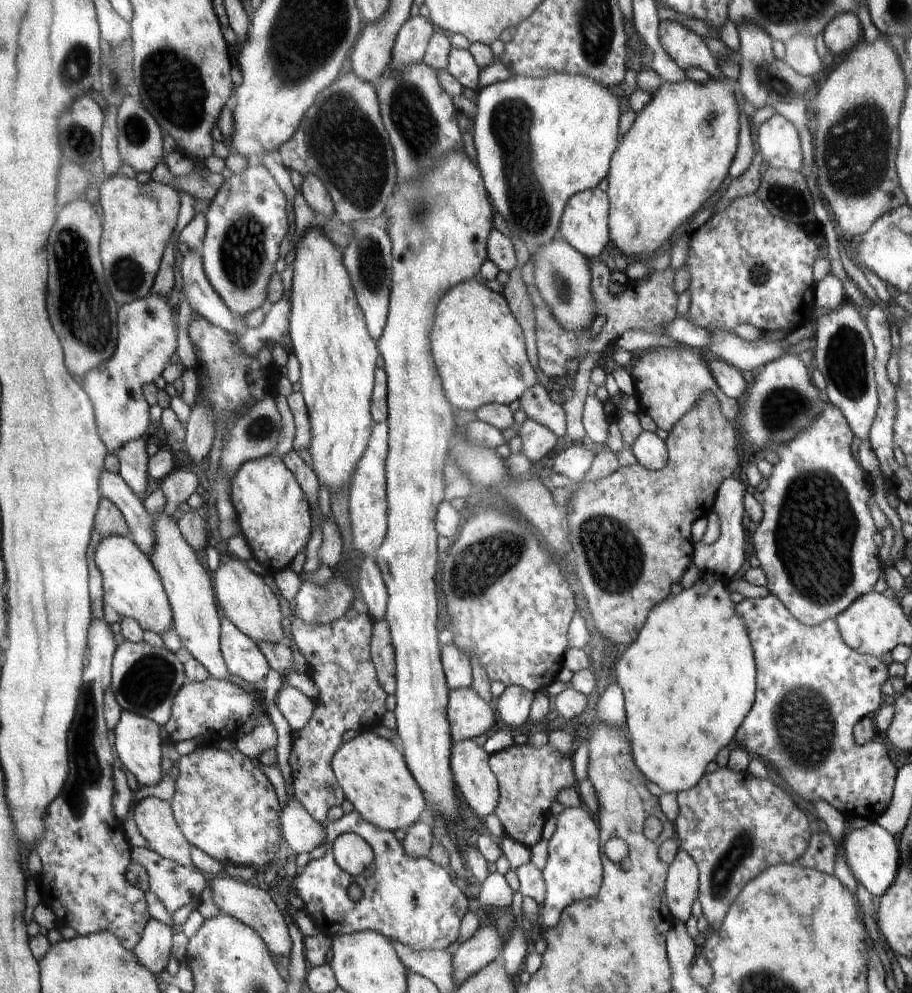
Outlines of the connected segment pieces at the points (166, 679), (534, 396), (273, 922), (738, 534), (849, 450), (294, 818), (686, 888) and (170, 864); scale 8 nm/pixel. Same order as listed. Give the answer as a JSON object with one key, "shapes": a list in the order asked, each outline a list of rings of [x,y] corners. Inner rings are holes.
{"shapes":[[[[124,641],[119,646],[113,664],[114,694],[124,710],[130,710],[139,716],[147,717],[160,726],[166,726],[171,719],[172,700],[178,695],[184,682],[184,668],[175,654],[148,642],[138,644]],[[162,684],[164,684],[164,702],[162,702]]],[[[536,384],[536,387],[520,396],[520,409],[524,410],[527,418],[550,428],[557,438],[565,437],[567,430],[565,409],[552,401],[552,396],[542,384]]],[[[214,878],[209,887],[212,891],[214,905],[220,908],[224,915],[235,917],[236,920],[242,921],[244,925],[255,929],[259,936],[267,942],[272,955],[290,956],[292,942],[290,942],[286,920],[280,914],[280,910],[276,908],[274,900],[268,896],[268,891],[254,888],[254,886],[250,886],[250,883],[238,882],[238,880],[232,880],[232,878]]],[[[738,477],[728,478],[720,484],[720,491],[716,496],[715,510],[716,517],[720,524],[720,536],[716,542],[704,545],[702,542],[696,544],[694,552],[695,565],[700,573],[718,574],[718,576],[734,576],[744,564],[747,556],[744,540],[744,494],[747,490]]],[[[828,402],[822,410],[822,414],[806,428],[802,430],[794,440],[790,440],[788,444],[778,446],[776,456],[778,462],[772,464],[772,472],[768,477],[767,488],[762,492],[764,502],[761,506],[763,509],[763,518],[754,537],[752,544],[756,551],[756,557],[760,561],[760,568],[767,579],[766,588],[774,596],[779,597],[780,601],[787,606],[792,614],[804,625],[817,626],[821,625],[824,620],[829,620],[841,615],[846,608],[851,607],[860,596],[868,595],[870,592],[876,592],[876,584],[878,584],[878,576],[884,572],[884,556],[880,556],[880,546],[876,546],[876,536],[881,536],[880,528],[876,528],[876,516],[872,516],[872,507],[874,496],[876,496],[876,488],[873,488],[874,477],[864,470],[864,464],[860,463],[858,449],[860,440],[856,438],[856,434],[852,433],[852,428],[848,425],[847,418],[843,416],[834,404]]],[[[295,798],[288,800],[280,818],[283,837],[290,852],[297,856],[322,851],[327,839],[326,829]]],[[[679,849],[668,866],[666,894],[667,904],[680,922],[686,923],[699,890],[699,873],[690,854]]],[[[135,848],[135,860],[137,864],[142,864],[146,870],[149,879],[149,891],[154,892],[160,902],[166,906],[170,914],[186,906],[187,904],[196,903],[204,890],[206,890],[206,878],[202,872],[194,872],[191,868],[185,868],[175,861],[159,856],[155,851],[149,848]]]]}

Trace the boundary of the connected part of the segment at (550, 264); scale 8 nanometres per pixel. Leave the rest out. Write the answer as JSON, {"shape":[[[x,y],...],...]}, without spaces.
{"shape":[[[563,238],[544,244],[540,250],[534,250],[534,254],[531,254],[531,256],[536,262],[534,264],[536,285],[544,300],[548,302],[548,308],[552,310],[556,320],[562,322],[560,326],[564,330],[570,330],[570,332],[580,332],[580,330],[588,328],[591,317],[594,316],[594,302],[592,302],[592,294],[590,294],[590,262],[588,262],[588,257],[578,250],[574,250]]]}

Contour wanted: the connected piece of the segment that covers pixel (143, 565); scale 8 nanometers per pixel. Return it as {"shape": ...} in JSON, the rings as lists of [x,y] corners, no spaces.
{"shape":[[[108,536],[96,552],[98,566],[104,572],[106,619],[110,624],[122,624],[126,618],[134,618],[142,630],[162,635],[172,627],[171,604],[163,588],[158,570],[151,564],[150,557],[136,545],[132,536]]]}

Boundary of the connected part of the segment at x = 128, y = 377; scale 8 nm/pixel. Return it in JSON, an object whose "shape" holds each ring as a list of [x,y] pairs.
{"shape":[[[151,294],[144,300],[136,301],[119,310],[119,330],[121,333],[119,350],[104,366],[94,368],[88,378],[82,382],[84,390],[90,394],[96,414],[100,434],[108,444],[110,453],[116,452],[132,440],[140,439],[150,426],[151,408],[146,402],[143,386],[154,383],[162,376],[170,364],[170,359],[177,353],[178,332],[173,318],[174,307],[168,304],[170,295]]]}

